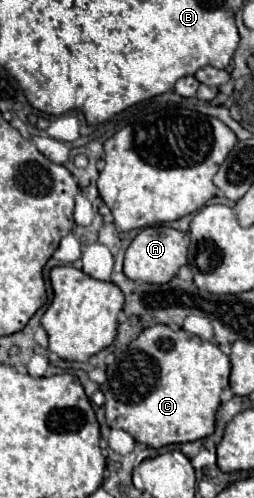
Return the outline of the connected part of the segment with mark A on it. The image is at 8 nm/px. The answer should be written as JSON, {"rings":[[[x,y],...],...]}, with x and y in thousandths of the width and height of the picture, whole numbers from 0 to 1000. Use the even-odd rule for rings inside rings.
{"rings":[[[591,454],[567,458],[504,494],[496,518],[488,518],[488,550],[512,562],[551,562],[583,570],[654,570],[693,554],[709,534],[732,530],[732,506],[740,506],[748,478],[732,466],[661,458],[661,454]]]}

